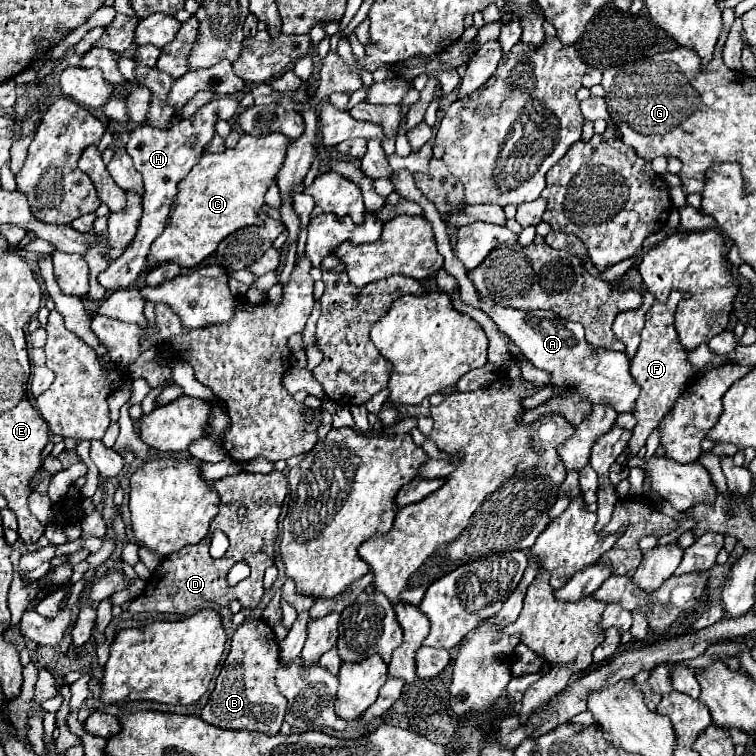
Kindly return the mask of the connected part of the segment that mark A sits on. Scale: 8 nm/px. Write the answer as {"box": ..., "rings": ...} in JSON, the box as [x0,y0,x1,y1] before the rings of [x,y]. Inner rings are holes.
{"box":[481,299,639,413],"rings":[[[485,299],[481,303],[481,311],[485,311],[495,321],[495,325],[515,341],[515,345],[535,367],[551,373],[555,385],[569,383],[573,389],[583,389],[583,399],[591,403],[609,405],[617,413],[633,413],[633,401],[639,395],[639,387],[629,373],[629,357],[625,353],[603,351],[599,347],[595,349],[591,343],[587,343],[579,323],[565,321],[553,311],[537,309],[533,313],[521,313],[517,309],[495,307],[493,301]],[[595,353],[599,353],[599,359],[593,357]]]}

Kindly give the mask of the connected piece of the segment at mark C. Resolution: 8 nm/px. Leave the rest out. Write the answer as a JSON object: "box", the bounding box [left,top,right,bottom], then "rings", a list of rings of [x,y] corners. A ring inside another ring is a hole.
{"box":[147,133,293,269],"rings":[[[243,133],[233,149],[225,149],[223,153],[205,151],[189,175],[179,181],[173,213],[169,215],[163,233],[151,245],[147,267],[151,269],[153,265],[159,265],[159,261],[195,267],[209,257],[229,233],[247,225],[259,225],[259,213],[265,207],[265,193],[275,181],[291,143],[293,141],[283,133],[261,137]]]}

